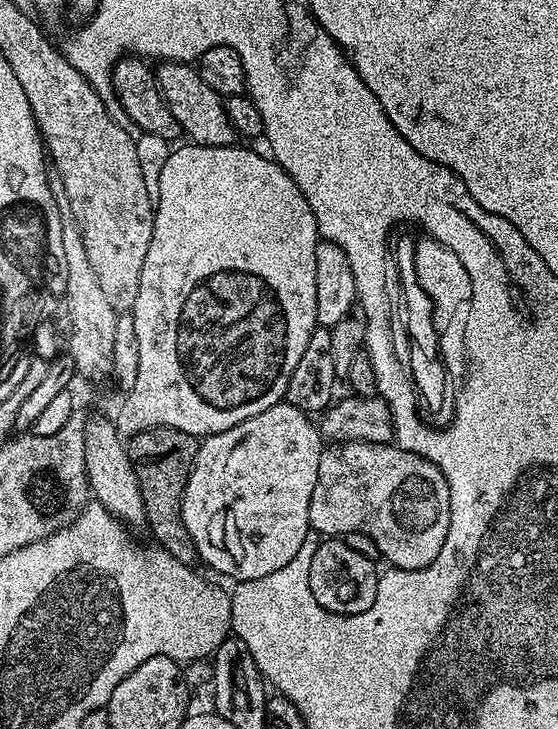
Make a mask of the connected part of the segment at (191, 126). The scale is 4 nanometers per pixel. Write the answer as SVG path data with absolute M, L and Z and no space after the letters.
M169 60L159 67L155 69L155 73L160 97L166 102L170 114L174 114L181 133L185 137L188 135L187 139L194 144L205 144L211 148L233 147L238 137L224 109L225 97L210 90L210 86L202 82L199 71L191 63Z

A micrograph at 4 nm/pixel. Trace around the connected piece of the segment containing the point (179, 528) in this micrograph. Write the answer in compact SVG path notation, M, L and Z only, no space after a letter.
M148 428L131 437L127 446L134 474L138 474L138 490L142 490L147 531L152 531L152 536L156 539L153 541L175 560L189 566L195 565L200 560L200 555L194 546L194 538L190 538L182 522L182 494L186 490L192 463L200 449L200 440L182 430Z

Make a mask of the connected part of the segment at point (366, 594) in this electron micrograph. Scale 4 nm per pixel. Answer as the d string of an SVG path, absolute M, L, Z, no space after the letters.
M343 538L321 539L314 550L314 558L310 558L310 594L314 594L318 606L322 606L327 612L337 612L339 616L362 614L370 610L370 606L374 606L378 579L376 567L377 565L370 558L365 558L362 554L350 550L350 546L346 546Z

